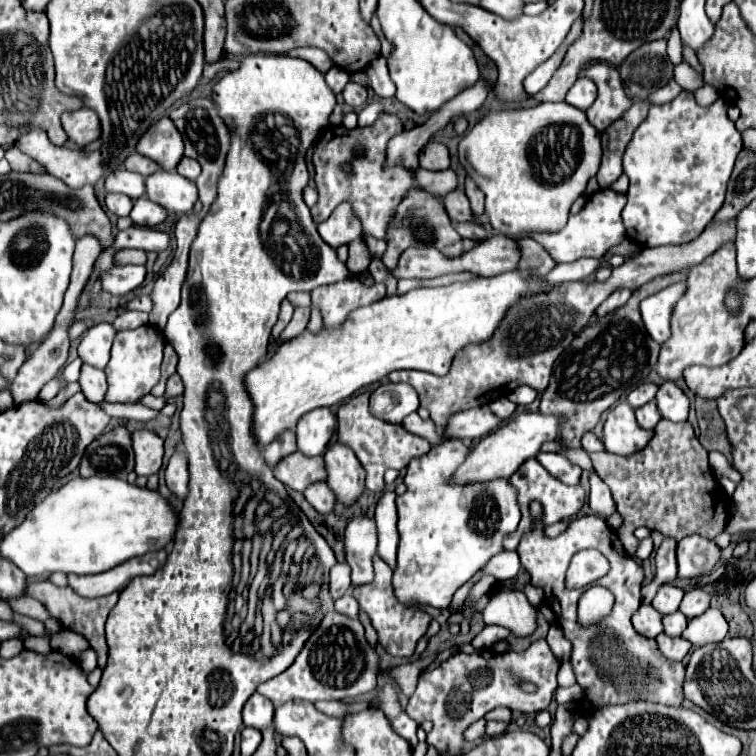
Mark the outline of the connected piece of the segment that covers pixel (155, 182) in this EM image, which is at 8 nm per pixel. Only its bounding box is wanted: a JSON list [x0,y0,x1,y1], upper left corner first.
[145,171,197,213]

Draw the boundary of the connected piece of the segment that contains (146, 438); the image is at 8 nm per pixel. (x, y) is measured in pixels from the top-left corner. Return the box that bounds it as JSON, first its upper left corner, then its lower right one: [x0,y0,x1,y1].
[133,429,163,475]

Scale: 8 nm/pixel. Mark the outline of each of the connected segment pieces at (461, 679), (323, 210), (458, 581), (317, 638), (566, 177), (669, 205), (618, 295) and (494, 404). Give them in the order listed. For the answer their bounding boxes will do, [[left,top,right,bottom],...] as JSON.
[[407,639,559,753],[311,113,415,239],[393,439,519,609],[257,611,377,707],[459,103,601,239],[623,91,741,247],[595,289,631,317],[489,397,517,419]]

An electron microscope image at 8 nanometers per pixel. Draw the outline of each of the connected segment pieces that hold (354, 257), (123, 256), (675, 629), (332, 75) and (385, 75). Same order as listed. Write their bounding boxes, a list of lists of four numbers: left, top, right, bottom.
[[347,239,371,275],[113,249,147,265],[663,611,687,637],[325,67,349,93],[363,57,396,98]]

